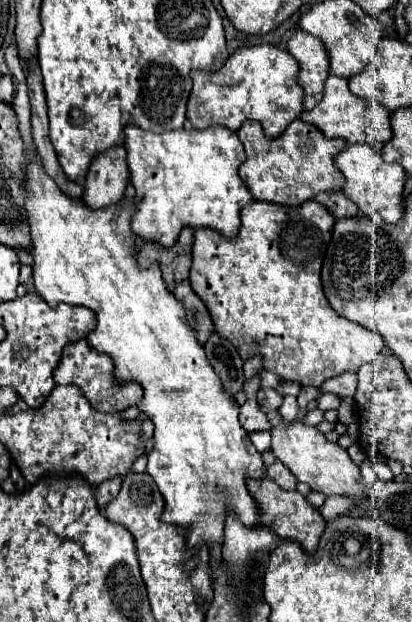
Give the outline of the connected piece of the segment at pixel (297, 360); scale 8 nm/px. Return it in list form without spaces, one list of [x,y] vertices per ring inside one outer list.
[[[251,201],[241,209],[241,229],[235,239],[225,239],[213,229],[195,229],[189,283],[207,305],[215,331],[237,347],[243,361],[259,355],[265,371],[273,371],[277,377],[281,377],[281,381],[295,381],[303,387],[321,387],[323,381],[339,377],[345,371],[357,373],[385,347],[381,335],[337,315],[323,293],[321,255],[331,241],[333,225],[335,221],[331,213],[327,213],[323,205],[317,205],[317,201],[307,201],[297,209],[287,209],[265,201]]]

